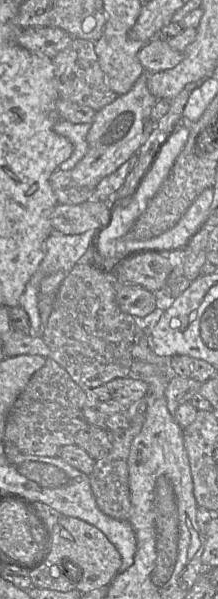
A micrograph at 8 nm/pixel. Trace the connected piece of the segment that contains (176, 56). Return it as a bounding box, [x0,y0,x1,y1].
[138,37,184,74]

